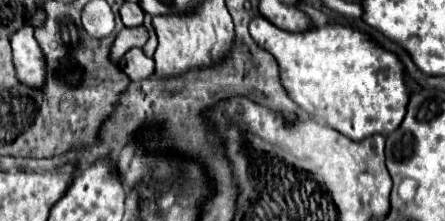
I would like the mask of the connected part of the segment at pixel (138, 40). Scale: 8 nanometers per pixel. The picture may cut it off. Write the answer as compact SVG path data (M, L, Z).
M144 25L127 28L124 27L122 32L118 32L116 40L114 40L114 46L112 46L112 58L116 58L116 62L134 46L142 48L148 40L149 34Z

